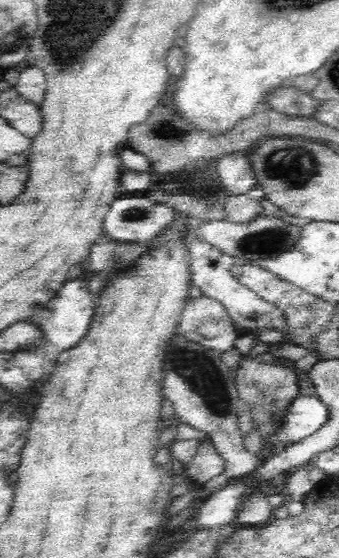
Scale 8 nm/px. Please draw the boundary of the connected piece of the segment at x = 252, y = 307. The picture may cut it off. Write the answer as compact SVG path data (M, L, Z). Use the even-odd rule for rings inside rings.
M193 237L189 242L188 248L190 248L191 284L196 285L196 287L202 291L204 296L213 299L213 301L217 301L234 322L238 322L244 329L252 332L265 328L282 331L285 328L283 311L279 307L272 305L272 303L260 299L260 297L257 296L257 293L254 293L250 288L247 288L244 284L240 283L240 281L230 273L229 267L232 264L244 262L241 258L230 255L228 252L224 252L222 248L212 246L208 240L200 237Z

